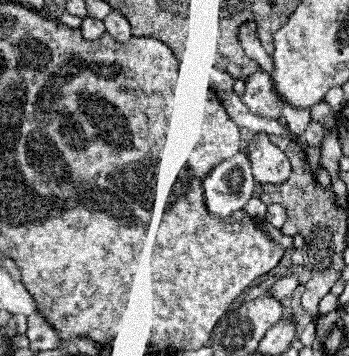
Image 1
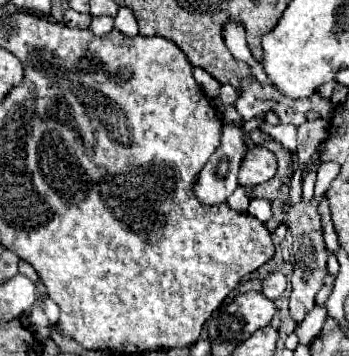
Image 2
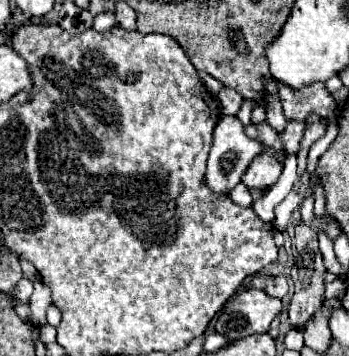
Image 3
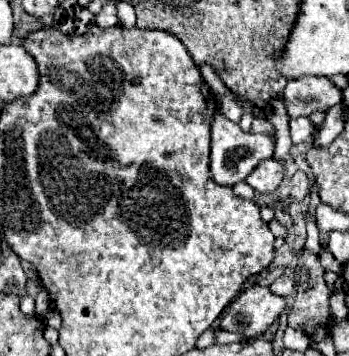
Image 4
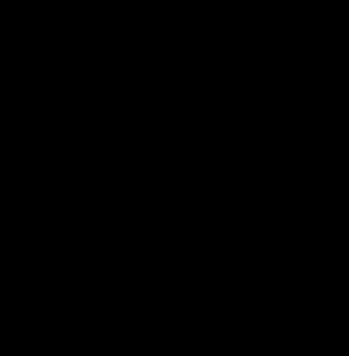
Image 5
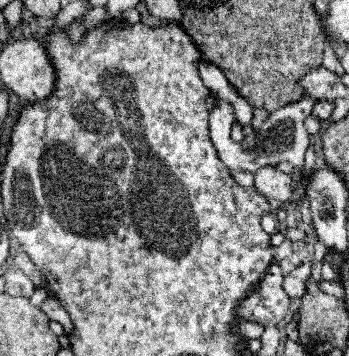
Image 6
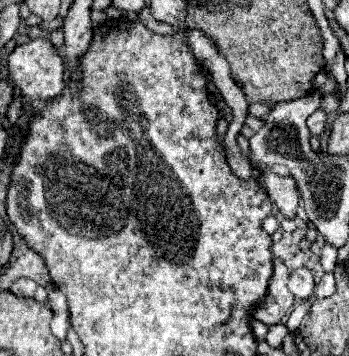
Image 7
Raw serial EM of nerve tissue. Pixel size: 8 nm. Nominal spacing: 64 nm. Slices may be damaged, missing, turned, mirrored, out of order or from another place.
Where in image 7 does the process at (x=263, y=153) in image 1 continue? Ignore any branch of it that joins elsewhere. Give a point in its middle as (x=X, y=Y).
(x=282, y=191)

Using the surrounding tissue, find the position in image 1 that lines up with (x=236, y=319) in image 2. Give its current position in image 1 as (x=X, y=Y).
(x=249, y=321)

